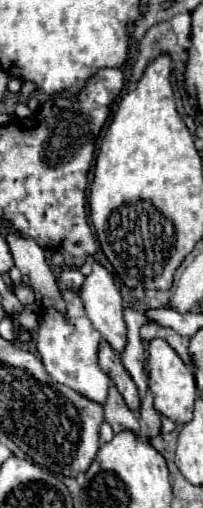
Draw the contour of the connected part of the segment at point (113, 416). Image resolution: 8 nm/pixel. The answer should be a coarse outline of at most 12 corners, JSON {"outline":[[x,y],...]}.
{"outline":[[114,384],[104,416],[116,434],[140,434],[138,414],[128,408]]}

